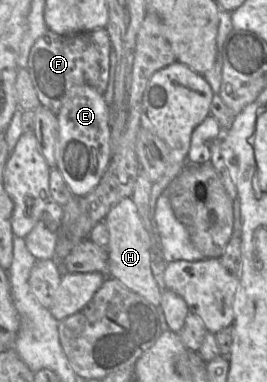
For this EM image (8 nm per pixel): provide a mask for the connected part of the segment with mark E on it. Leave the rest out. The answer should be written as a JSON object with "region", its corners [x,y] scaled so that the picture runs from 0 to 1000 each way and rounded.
{"region":[[[333,223],[277,225],[213,296],[221,364],[210,382],[210,440],[273,513],[307,516],[337,505],[367,484],[416,421],[408,309],[412,280],[386,246]]]}

